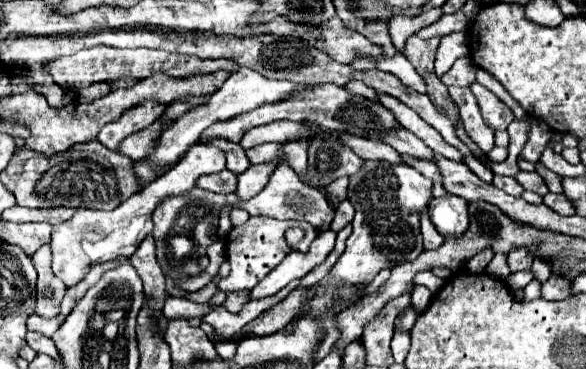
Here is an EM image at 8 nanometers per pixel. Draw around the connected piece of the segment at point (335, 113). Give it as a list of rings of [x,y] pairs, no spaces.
[[[328,83],[328,85],[312,85],[312,91],[300,91],[300,95],[292,95],[292,99],[284,99],[284,103],[260,105],[244,115],[236,115],[236,119],[228,119],[228,123],[214,123],[204,131],[204,135],[200,135],[196,143],[208,143],[208,139],[228,139],[232,143],[238,143],[248,129],[264,123],[280,121],[280,119],[304,119],[304,121],[316,123],[326,131],[352,133],[352,135],[370,137],[370,139],[378,139],[378,135],[384,135],[398,123],[392,111],[388,111],[384,105],[372,103],[364,97],[350,95],[344,87],[336,87]]]

